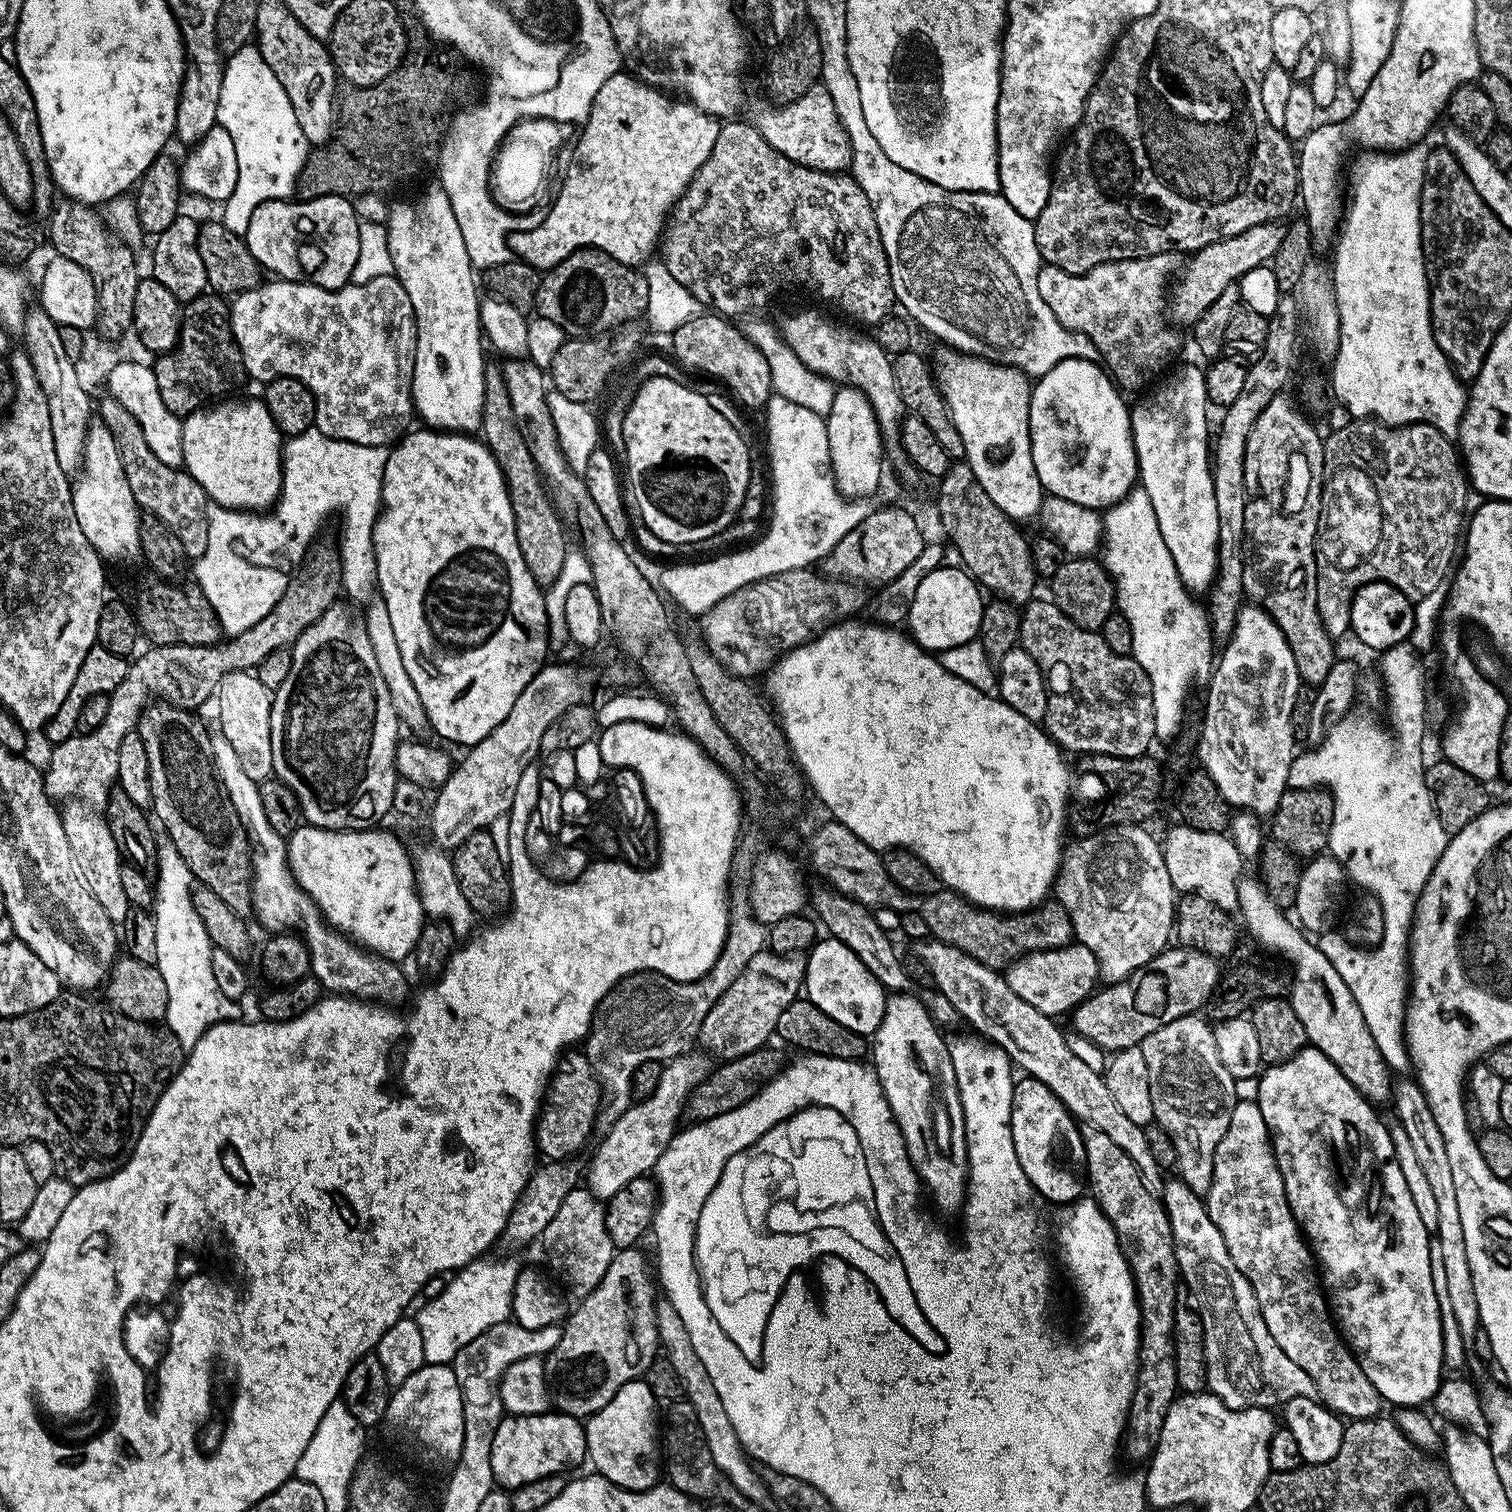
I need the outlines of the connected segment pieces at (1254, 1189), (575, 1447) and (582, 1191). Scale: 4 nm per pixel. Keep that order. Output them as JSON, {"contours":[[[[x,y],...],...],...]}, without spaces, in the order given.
{"contours":[[[[1240,1098],[1236,1101],[1230,1126],[1226,1126],[1226,1134],[1222,1134],[1218,1150],[1214,1150],[1214,1170],[1206,1203],[1208,1216],[1214,1226],[1218,1226],[1226,1242],[1226,1250],[1230,1250],[1230,1258],[1234,1258],[1234,1266],[1238,1266],[1238,1270],[1242,1270],[1250,1282],[1260,1303],[1266,1330],[1274,1334],[1274,1342],[1282,1346],[1282,1354],[1286,1354],[1294,1366],[1302,1366],[1302,1370],[1310,1374],[1319,1399],[1333,1412],[1349,1421],[1373,1419],[1381,1411],[1380,1395],[1378,1390],[1374,1390],[1370,1378],[1362,1374],[1362,1366],[1352,1355],[1351,1348],[1344,1343],[1330,1315],[1328,1301],[1322,1291],[1322,1280],[1314,1267],[1314,1253],[1288,1205],[1284,1179],[1276,1161],[1276,1153],[1272,1151],[1272,1138],[1268,1135],[1266,1118],[1262,1118],[1262,1110],[1256,1105],[1255,1099]]],[[[549,1410],[540,1416],[505,1415],[498,1430],[494,1430],[494,1442],[490,1446],[490,1466],[492,1479],[501,1489],[511,1490],[518,1486],[526,1486],[526,1482],[534,1482],[538,1478],[558,1476],[567,1473],[567,1468],[576,1468],[585,1463],[588,1454],[584,1424],[575,1416],[568,1416],[559,1410]]],[[[578,1186],[566,1194],[562,1206],[558,1206],[558,1214],[554,1214],[550,1226],[546,1226],[542,1237],[544,1256],[552,1267],[551,1275],[565,1289],[573,1288],[579,1294],[593,1292],[598,1282],[602,1282],[606,1266],[610,1266],[614,1249],[610,1234],[606,1234],[604,1205],[605,1201],[599,1200],[587,1186]]]]}

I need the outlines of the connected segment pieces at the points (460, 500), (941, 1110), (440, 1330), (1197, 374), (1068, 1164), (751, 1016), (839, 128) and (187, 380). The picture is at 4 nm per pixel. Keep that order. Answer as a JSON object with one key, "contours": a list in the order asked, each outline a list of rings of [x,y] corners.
{"contours":[[[[412,430],[401,436],[388,453],[388,461],[384,467],[384,485],[380,495],[380,514],[376,517],[372,535],[376,555],[376,586],[379,597],[386,602],[386,610],[390,610],[394,638],[398,638],[398,650],[402,650],[402,663],[410,674],[410,682],[414,682],[414,690],[418,690],[418,698],[422,698],[422,706],[428,715],[430,728],[452,744],[471,746],[482,742],[482,738],[491,734],[506,718],[522,690],[526,689],[527,683],[545,663],[544,655],[550,652],[550,645],[544,592],[530,574],[522,558],[522,550],[518,550],[514,510],[510,506],[504,475],[488,445],[483,439],[472,434],[443,430],[423,431]]],[[[907,991],[893,992],[885,999],[882,1022],[870,1040],[870,1064],[876,1069],[884,1101],[890,1106],[892,1117],[900,1127],[908,1161],[921,1185],[942,1211],[959,1213],[968,1187],[968,1143],[964,1133],[964,1111],[954,1078],[954,1062],[950,1062],[949,1041],[940,1037],[941,1029],[928,1013],[923,999],[919,995],[908,995]]],[[[474,1260],[459,1269],[437,1297],[425,1299],[420,1313],[414,1316],[418,1330],[422,1330],[422,1346],[426,1350],[424,1363],[451,1364],[462,1346],[478,1338],[478,1334],[490,1330],[490,1326],[505,1323],[512,1315],[512,1295],[517,1271],[518,1264],[512,1260]]],[[[1184,364],[1177,372],[1171,372],[1144,394],[1149,396],[1141,395],[1141,400],[1136,405],[1133,403],[1130,408],[1138,484],[1146,490],[1146,494],[1150,494],[1154,518],[1158,518],[1158,530],[1162,530],[1162,542],[1166,542],[1166,550],[1170,550],[1170,558],[1174,558],[1182,582],[1189,592],[1204,594],[1211,589],[1212,581],[1216,579],[1218,562],[1218,505],[1214,503],[1214,482],[1210,467],[1210,405],[1206,394],[1206,378],[1204,368],[1196,364]]],[[[1031,1078],[1015,1081],[1012,1090],[1010,1130],[1018,1162],[1033,1189],[1056,1204],[1071,1205],[1086,1192],[1084,1138],[1081,1125],[1060,1099],[1042,1082]]],[[[763,950],[750,959],[749,965],[735,979],[730,990],[714,1002],[714,1010],[706,1014],[700,1027],[699,1043],[712,1048],[721,1061],[733,1060],[765,1047],[773,1039],[778,1026],[778,1014],[790,1006],[804,986],[803,955],[780,956],[771,950]]],[[[824,84],[810,86],[810,90],[794,102],[771,107],[757,114],[754,128],[770,142],[770,146],[774,146],[774,150],[778,150],[778,154],[786,154],[786,158],[819,172],[840,174],[851,169],[850,138],[838,118],[838,110],[834,110],[834,98],[830,98]]],[[[205,294],[196,300],[187,301],[180,318],[180,338],[176,341],[176,347],[170,352],[155,357],[154,371],[158,382],[158,394],[162,394],[162,402],[166,402],[168,409],[181,418],[231,393],[228,391],[239,382],[240,376],[245,375],[244,359],[240,357],[240,347],[232,339],[230,308],[227,303],[223,304],[220,300],[223,299],[219,295]]]]}

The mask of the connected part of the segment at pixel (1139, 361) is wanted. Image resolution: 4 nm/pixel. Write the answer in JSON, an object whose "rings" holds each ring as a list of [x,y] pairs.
{"rings":[[[1175,252],[1144,256],[1141,260],[1113,260],[1081,276],[1044,264],[1038,274],[1038,294],[1042,294],[1046,306],[1054,310],[1054,318],[1062,326],[1086,334],[1094,342],[1102,360],[1104,356],[1103,363],[1110,369],[1113,381],[1125,393],[1139,393],[1169,367],[1167,364],[1180,348],[1180,336],[1176,333],[1179,331],[1166,323],[1166,289],[1181,264],[1181,257]]]}

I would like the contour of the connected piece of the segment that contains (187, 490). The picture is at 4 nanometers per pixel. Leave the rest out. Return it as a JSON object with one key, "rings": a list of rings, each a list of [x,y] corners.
{"rings":[[[105,395],[104,401],[98,404],[98,416],[105,426],[118,438],[122,454],[122,470],[126,470],[126,478],[130,482],[130,490],[134,494],[137,505],[144,512],[157,516],[161,522],[182,542],[185,557],[195,558],[206,554],[208,545],[208,516],[210,501],[208,495],[198,486],[198,482],[183,467],[171,468],[158,458],[154,458],[154,450],[146,446],[142,428],[128,410],[113,396]]]}

